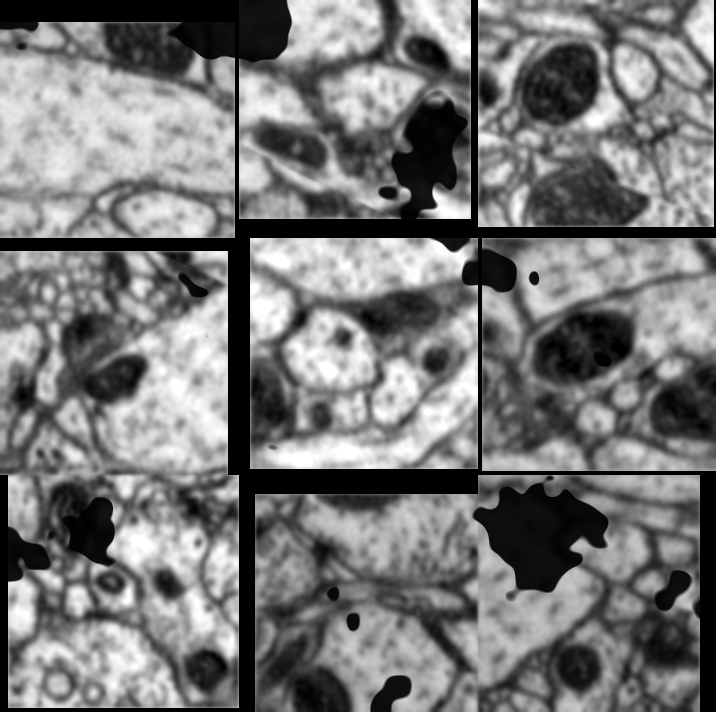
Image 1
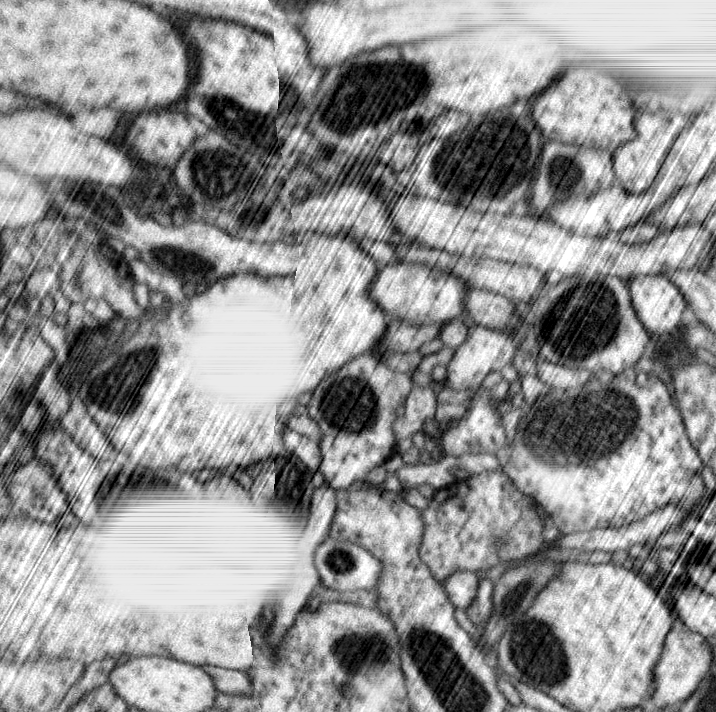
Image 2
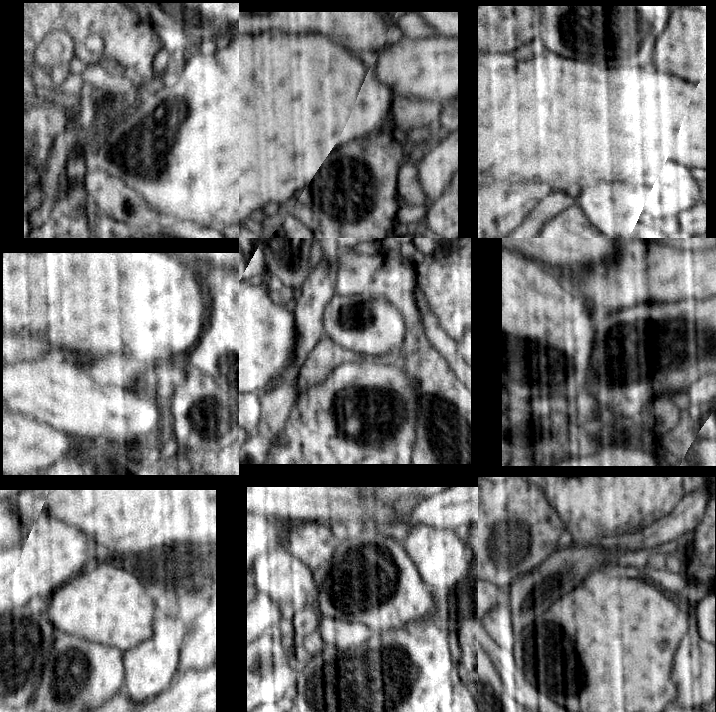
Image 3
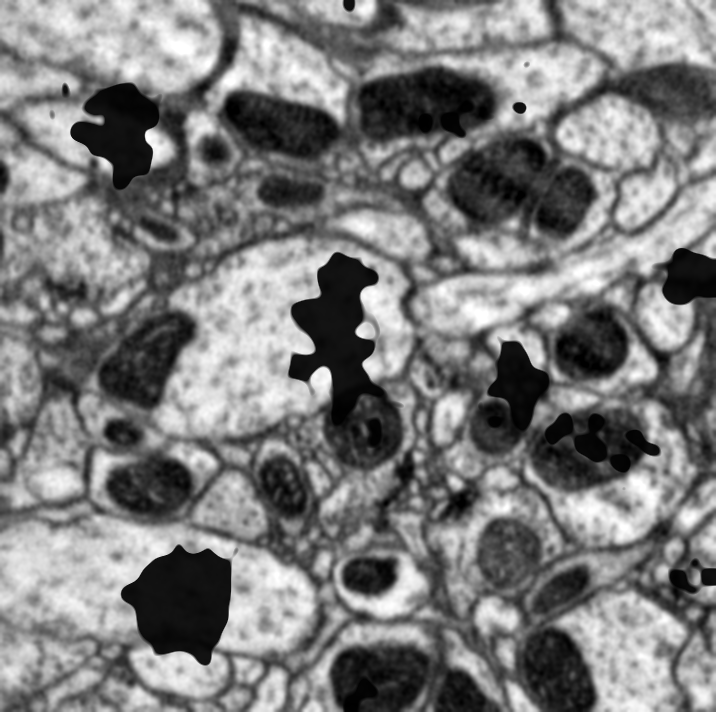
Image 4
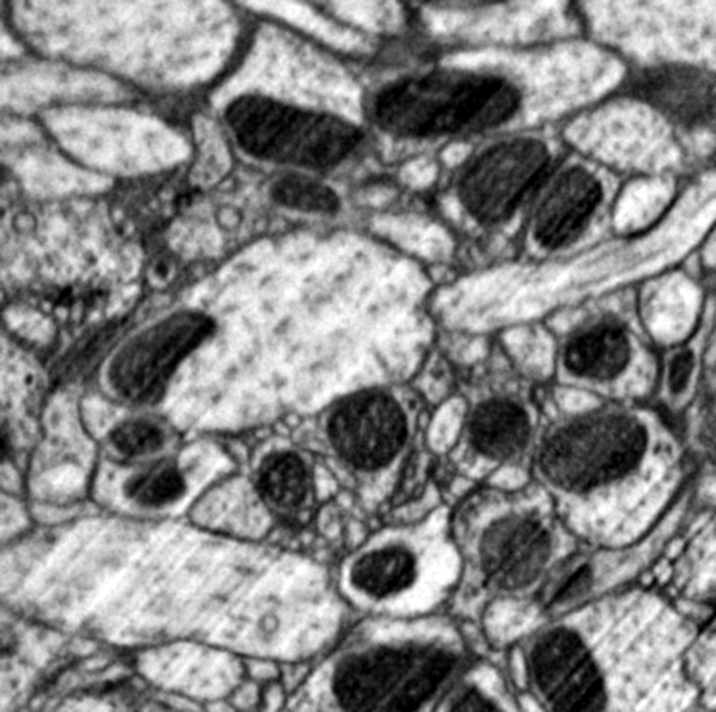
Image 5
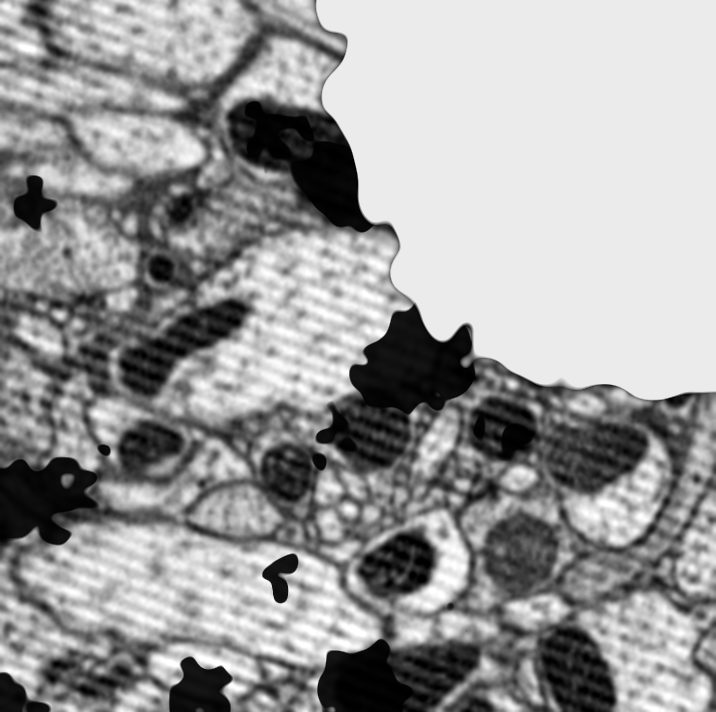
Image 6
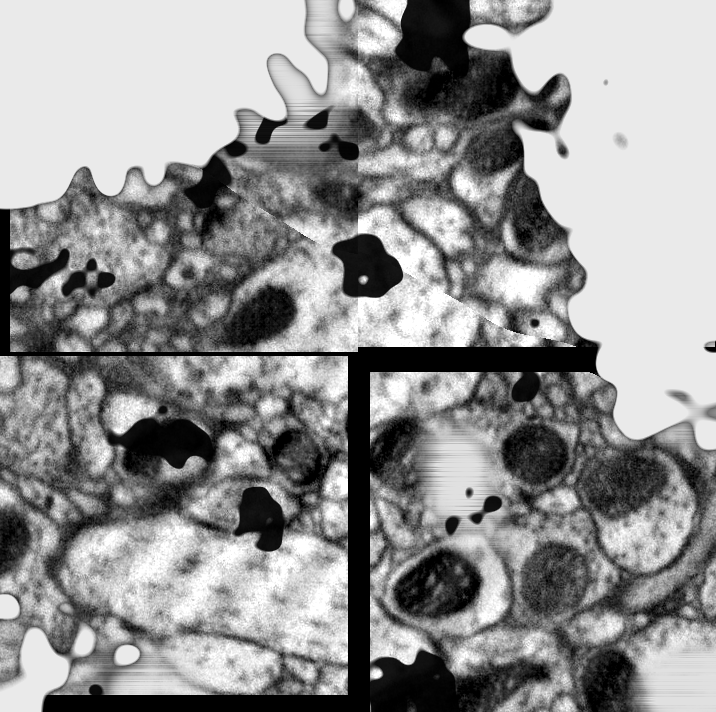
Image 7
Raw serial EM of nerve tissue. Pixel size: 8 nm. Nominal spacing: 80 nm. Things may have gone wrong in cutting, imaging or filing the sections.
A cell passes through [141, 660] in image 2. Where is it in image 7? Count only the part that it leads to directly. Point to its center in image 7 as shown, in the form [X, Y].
[235, 666]

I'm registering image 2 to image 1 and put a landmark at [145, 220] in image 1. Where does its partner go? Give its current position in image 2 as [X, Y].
[134, 687]

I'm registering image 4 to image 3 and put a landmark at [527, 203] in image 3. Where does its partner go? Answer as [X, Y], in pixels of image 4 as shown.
[67, 659]

